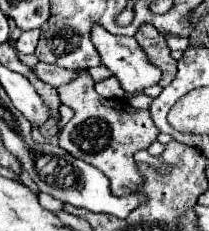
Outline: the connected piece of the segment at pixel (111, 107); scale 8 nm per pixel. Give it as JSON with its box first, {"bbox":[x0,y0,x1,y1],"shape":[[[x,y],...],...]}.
{"bbox":[58,71,160,195],"shape":[[[78,71],[76,79],[58,87],[58,97],[74,111],[74,117],[64,125],[64,133],[58,135],[60,147],[76,159],[98,167],[110,179],[114,195],[134,193],[144,181],[134,163],[134,153],[138,149],[148,149],[160,133],[150,113],[134,109],[126,99],[100,97],[94,91],[94,79],[88,71]]]}

